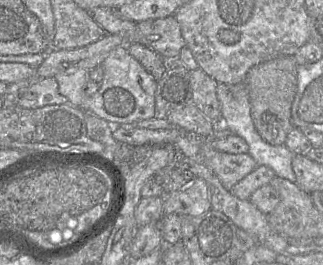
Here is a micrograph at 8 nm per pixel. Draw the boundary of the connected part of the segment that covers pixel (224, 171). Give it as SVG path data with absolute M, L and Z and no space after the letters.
M213 151L203 162L229 191L257 167L249 153L230 154Z

